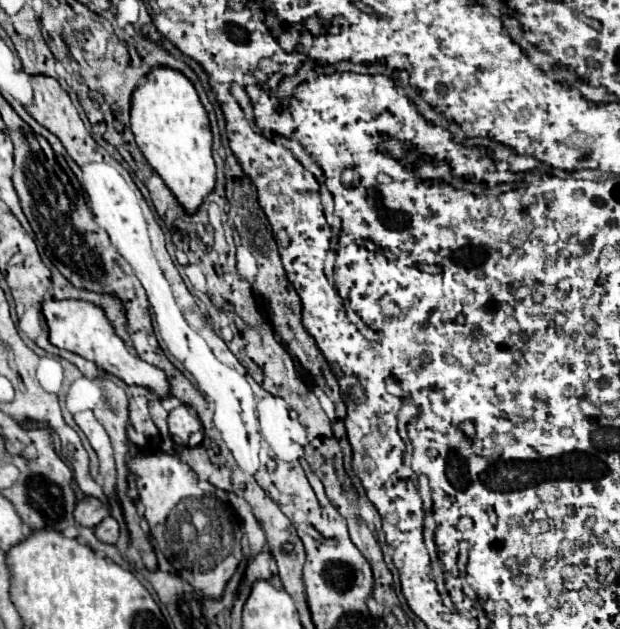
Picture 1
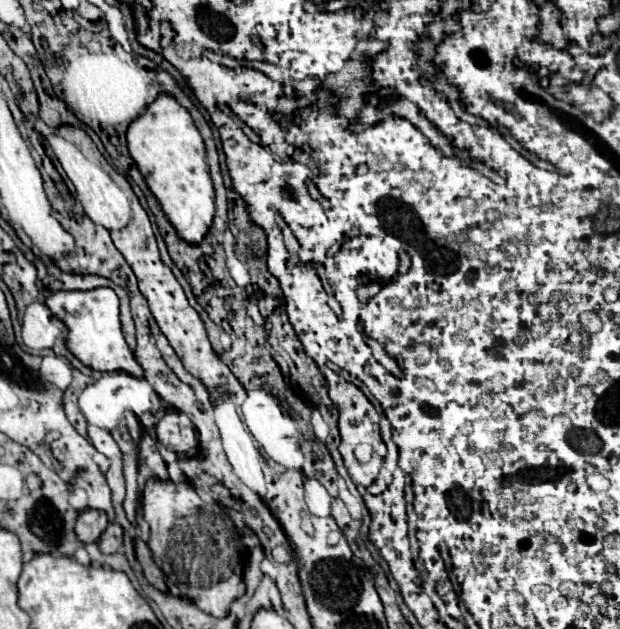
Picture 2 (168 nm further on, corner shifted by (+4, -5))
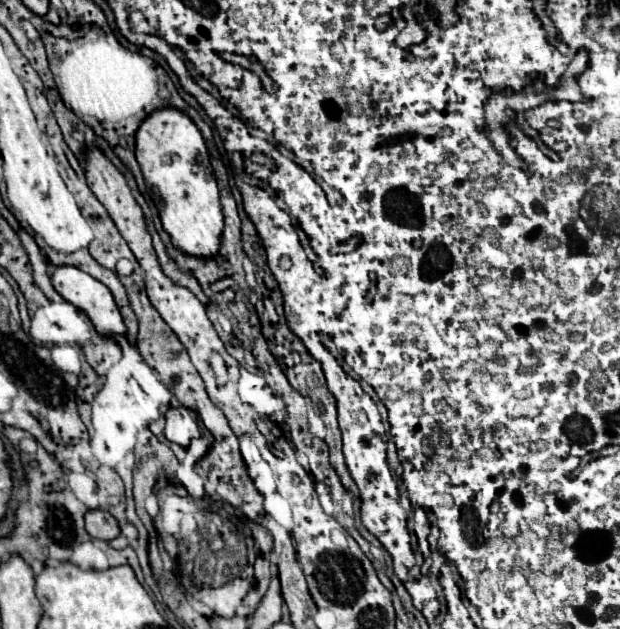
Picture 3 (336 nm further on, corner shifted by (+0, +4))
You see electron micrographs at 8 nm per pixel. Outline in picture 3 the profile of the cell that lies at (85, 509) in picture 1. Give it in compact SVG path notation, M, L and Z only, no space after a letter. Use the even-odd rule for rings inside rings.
M94 509L86 513L86 531L90 533L90 537L104 541L110 541L120 535L118 521L104 509Z

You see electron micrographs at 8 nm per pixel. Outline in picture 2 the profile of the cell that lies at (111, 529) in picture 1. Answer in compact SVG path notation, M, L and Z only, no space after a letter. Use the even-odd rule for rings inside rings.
M116 522L108 524L106 532L104 532L104 534L100 536L100 540L98 540L100 550L102 550L104 554L114 554L114 552L118 552L118 550L122 548L122 534L124 534L124 530L122 530L120 524L116 524Z

